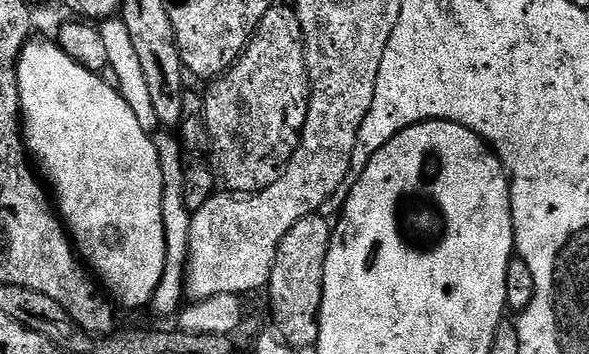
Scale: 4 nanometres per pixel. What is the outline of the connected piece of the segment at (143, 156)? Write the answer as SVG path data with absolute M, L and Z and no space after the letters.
M39 36L29 40L24 45L24 51L20 54L16 75L20 85L20 113L22 115L24 145L54 195L58 213L71 237L77 255L91 267L102 286L102 281L104 281L105 288L109 290L107 293L117 303L120 301L122 305L129 306L132 310L138 309L139 306L147 307L154 296L154 288L158 288L158 280L162 280L162 268L166 264L166 232L162 224L162 168L158 164L158 152L153 135L144 130L142 124L138 124L134 112L130 112L130 104L126 104L126 100L120 95L119 90L108 88L100 79L100 75L92 74L74 60L70 60L70 56L66 56L66 52L62 52L62 48L57 46L55 41L43 42Z

